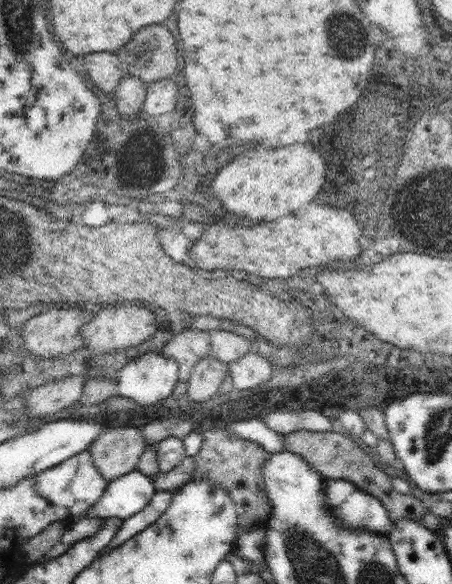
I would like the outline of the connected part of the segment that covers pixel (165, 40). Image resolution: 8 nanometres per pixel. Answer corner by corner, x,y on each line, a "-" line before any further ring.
157,24
137,30
137,34
115,54
127,76
139,78
143,84
171,78
179,62
173,36
167,28

